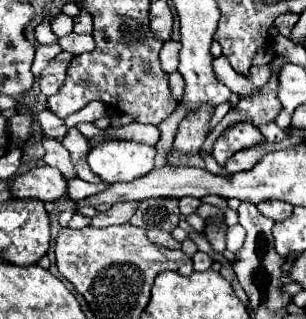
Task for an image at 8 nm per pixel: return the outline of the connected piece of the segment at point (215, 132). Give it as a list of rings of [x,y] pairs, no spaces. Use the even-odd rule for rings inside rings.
[[[277,55],[271,61],[271,79],[251,97],[241,99],[239,105],[235,109],[231,109],[207,135],[205,143],[201,145],[201,155],[211,153],[213,151],[213,143],[235,123],[251,123],[255,127],[261,127],[265,123],[271,123],[277,119],[279,111],[281,111],[281,101],[277,99],[277,91],[279,91],[279,73],[281,67],[287,63],[285,57]]]

